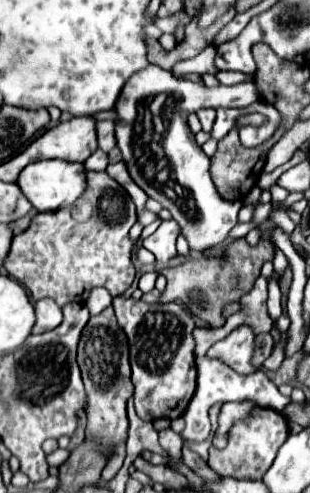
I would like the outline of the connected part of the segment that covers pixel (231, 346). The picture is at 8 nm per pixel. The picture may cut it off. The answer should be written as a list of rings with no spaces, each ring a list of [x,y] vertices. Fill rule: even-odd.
[[[242,324],[238,326],[236,330],[232,330],[224,340],[216,342],[210,350],[212,354],[224,358],[224,362],[228,366],[232,366],[236,372],[240,374],[252,374],[256,372],[258,368],[252,364],[252,358],[254,358],[254,332],[250,326]]]

